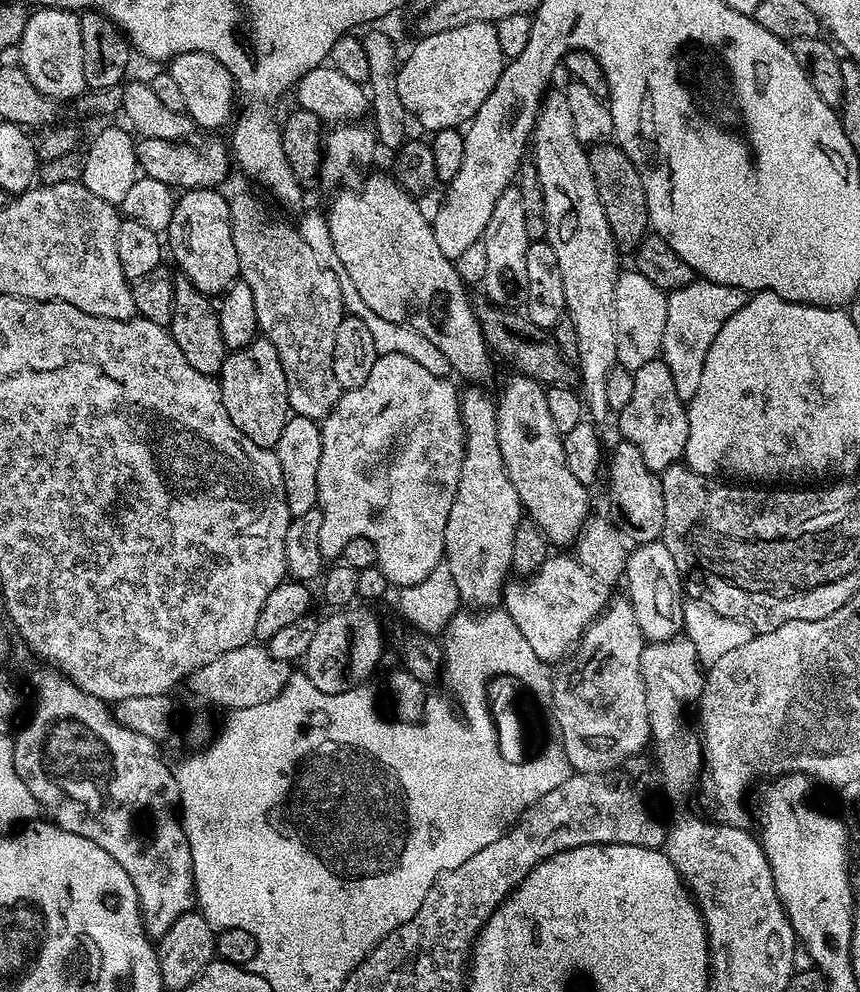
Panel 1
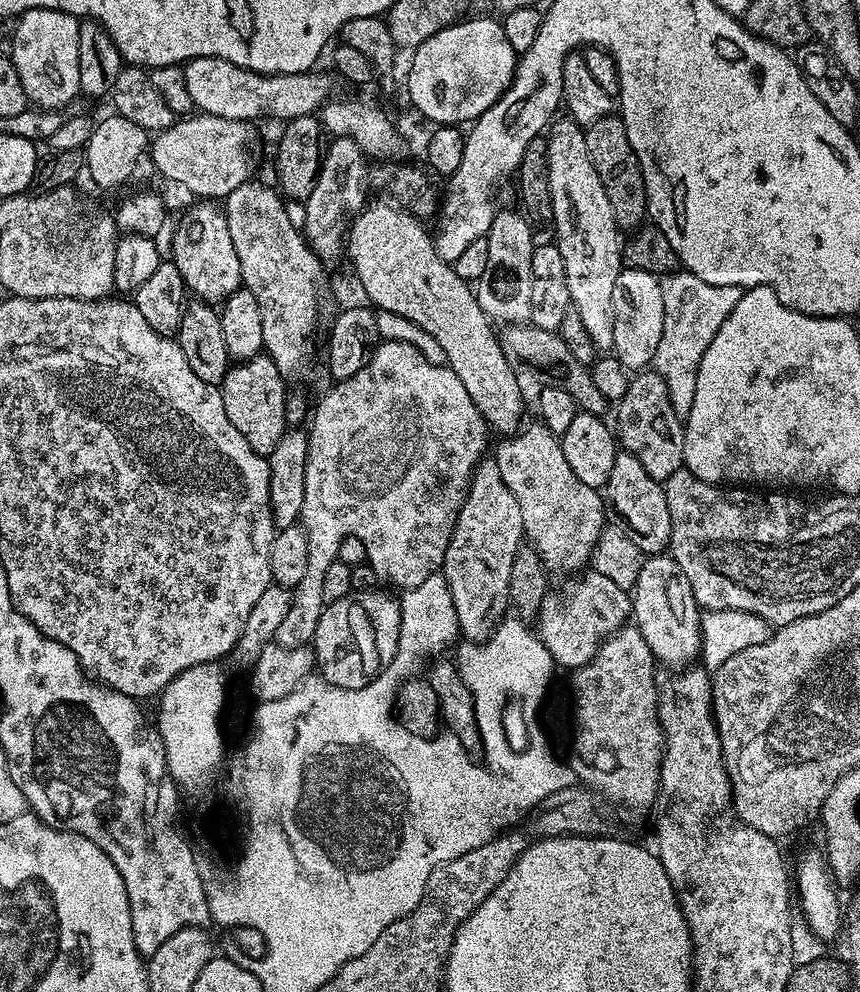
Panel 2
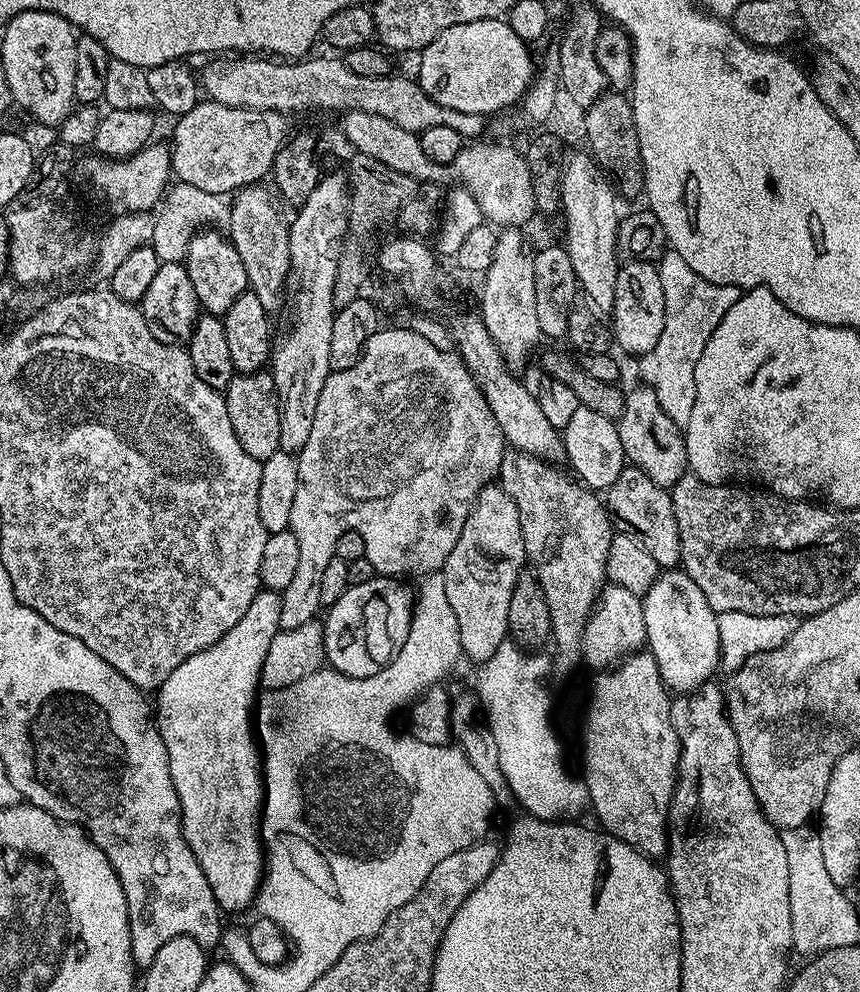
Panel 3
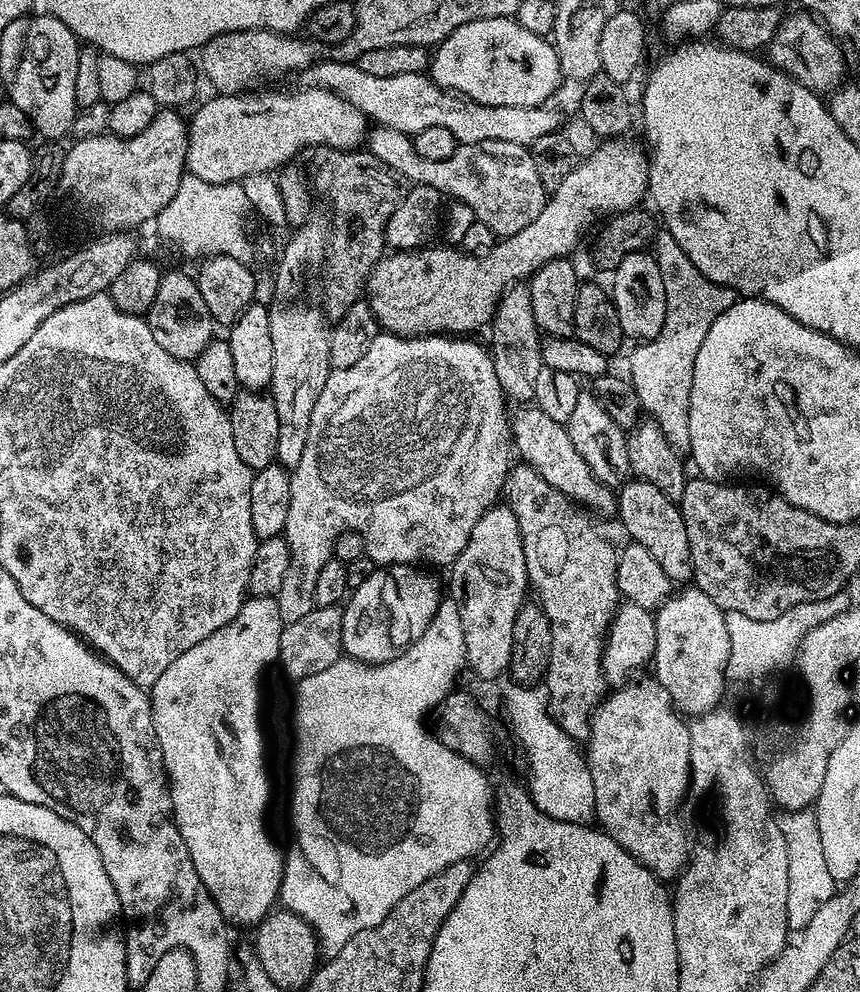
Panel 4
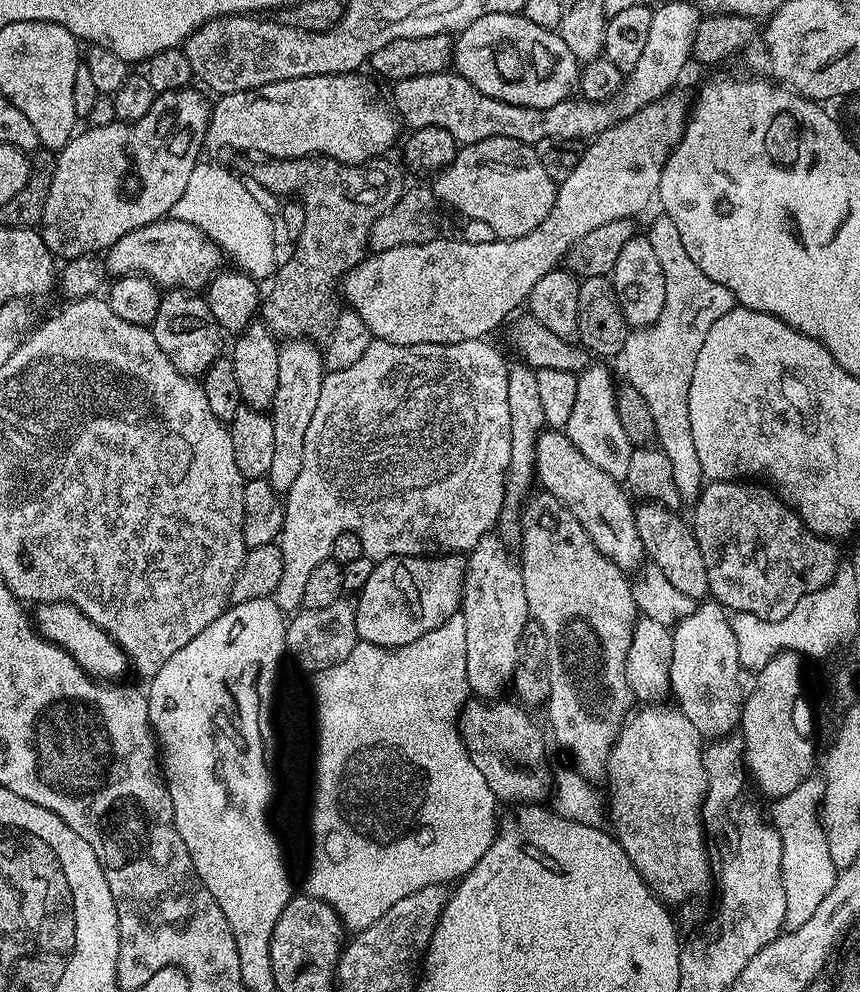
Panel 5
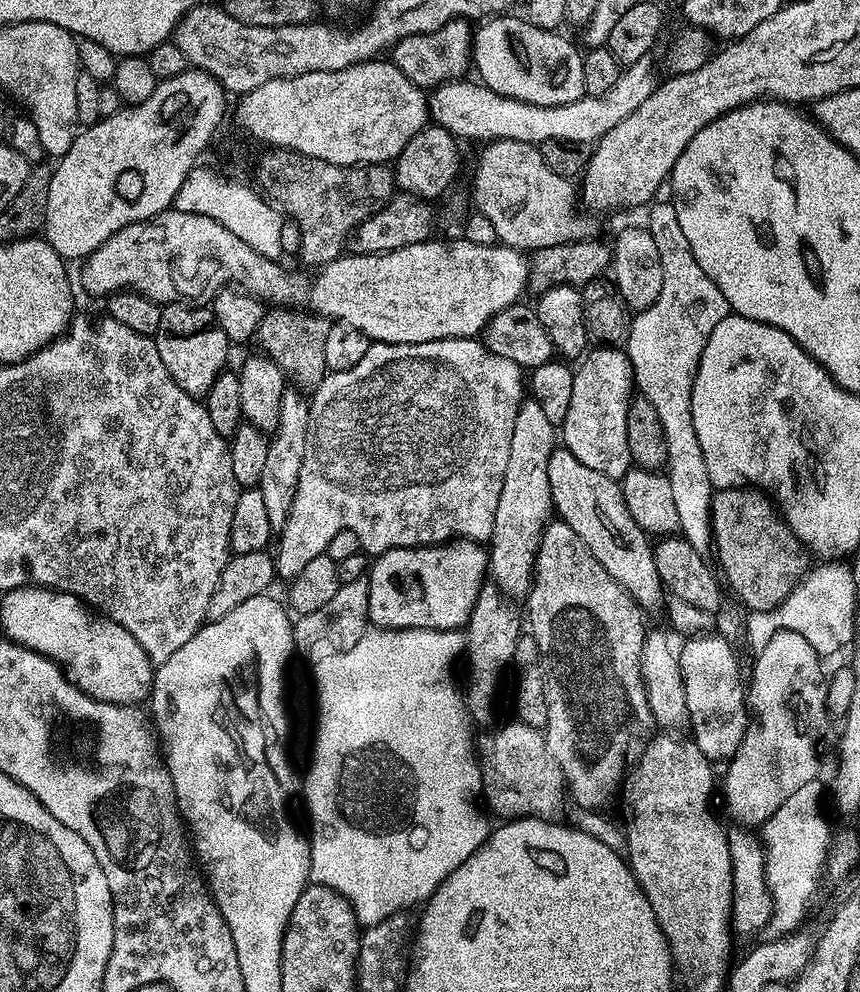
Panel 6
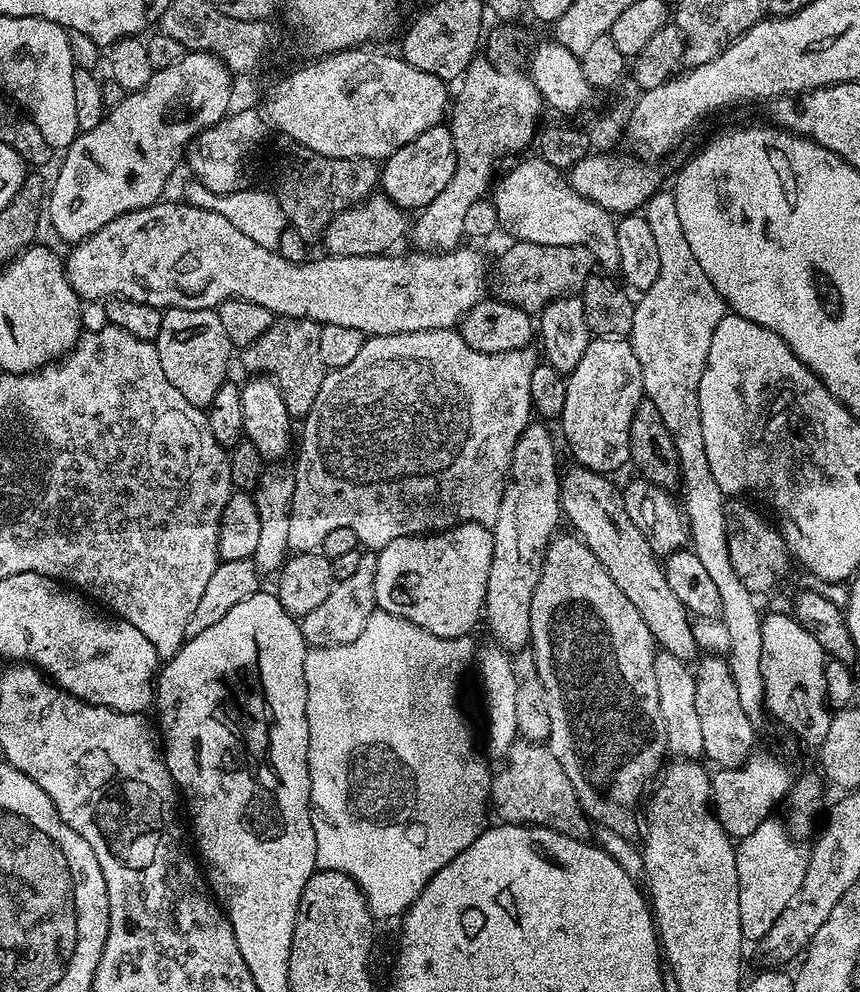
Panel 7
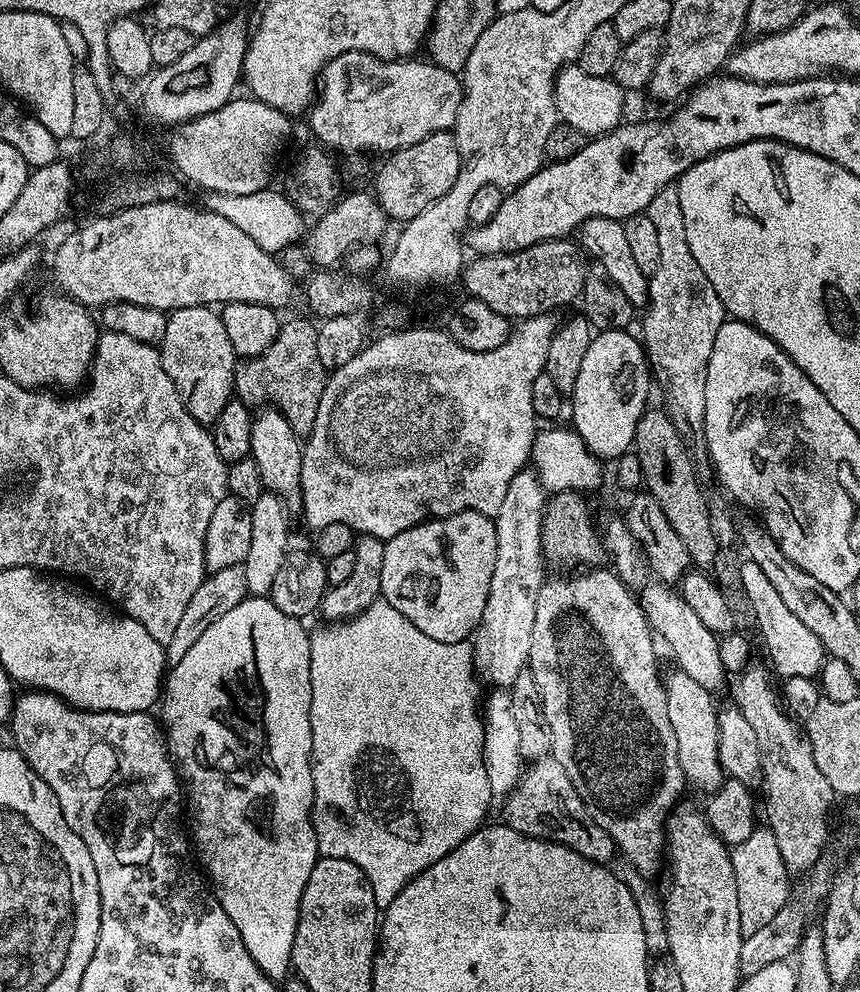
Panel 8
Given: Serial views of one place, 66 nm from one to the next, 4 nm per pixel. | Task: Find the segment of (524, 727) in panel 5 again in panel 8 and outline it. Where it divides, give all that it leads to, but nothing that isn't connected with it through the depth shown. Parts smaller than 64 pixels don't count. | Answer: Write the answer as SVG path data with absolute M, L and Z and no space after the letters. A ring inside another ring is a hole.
M545 758L529 763L520 773L520 780L514 791L503 797L502 804L503 823L524 836L553 840L596 864L607 865L608 859L617 855L616 843L588 813L578 790L574 790L574 782L570 782L570 774L562 770L562 762Z

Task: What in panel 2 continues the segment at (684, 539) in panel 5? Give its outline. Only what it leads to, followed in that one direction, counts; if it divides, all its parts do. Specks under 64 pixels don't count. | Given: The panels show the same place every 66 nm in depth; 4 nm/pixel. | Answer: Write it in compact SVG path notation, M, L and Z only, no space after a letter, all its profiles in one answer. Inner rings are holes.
M617 451L610 478L602 489L604 518L611 527L622 530L641 554L660 554L670 542L670 509L666 507L666 494L661 481L646 473L642 462L629 452Z

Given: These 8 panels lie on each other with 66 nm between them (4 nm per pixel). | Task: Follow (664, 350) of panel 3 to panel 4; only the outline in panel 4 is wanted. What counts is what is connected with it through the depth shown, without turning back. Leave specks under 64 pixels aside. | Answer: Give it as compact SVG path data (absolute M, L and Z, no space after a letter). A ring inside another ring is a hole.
M666 230L656 233L654 255L658 270L662 270L662 286L666 286L666 322L662 322L662 330L658 330L655 338L637 343L633 347L636 349L628 360L626 372L638 394L641 409L658 422L658 426L662 426L662 432L666 434L670 446L684 454L690 446L690 386L694 386L694 358L698 358L698 349L702 347L706 333L710 326L714 326L718 314L730 310L730 306L738 299L738 293L732 288L710 282L710 278L706 278L706 274L702 274L698 266L690 262L690 258L686 258L682 246L678 246L678 242L674 242L674 238Z

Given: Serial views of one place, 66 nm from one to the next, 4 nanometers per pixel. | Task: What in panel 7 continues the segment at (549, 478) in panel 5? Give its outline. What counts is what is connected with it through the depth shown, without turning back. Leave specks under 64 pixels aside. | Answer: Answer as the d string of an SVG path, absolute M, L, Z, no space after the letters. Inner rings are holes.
M572 466L568 473L565 471L560 482L560 510L563 519L568 519L576 527L573 528L575 535L583 540L594 558L602 562L606 574L614 578L618 590L622 590L638 614L642 614L642 622L650 626L650 634L656 639L657 645L682 661L695 661L698 641L692 629L690 613L682 606L682 602L678 602L678 594L670 590L670 582L666 582L664 565L658 559L658 554L650 542L642 538L642 530L630 522L623 491L619 487L615 488L608 480L611 479L603 472L592 472L579 466Z

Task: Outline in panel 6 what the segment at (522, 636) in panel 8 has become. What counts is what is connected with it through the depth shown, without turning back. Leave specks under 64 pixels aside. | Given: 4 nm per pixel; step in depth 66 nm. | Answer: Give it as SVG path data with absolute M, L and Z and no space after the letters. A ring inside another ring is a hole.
M531 398L521 400L520 409L514 418L514 434L510 434L510 459L506 462L502 491L494 512L494 529L488 541L488 572L491 581L510 598L525 597L532 587L537 548L544 525L553 511L546 466L557 444L557 429L546 419L546 413L538 406L538 402Z

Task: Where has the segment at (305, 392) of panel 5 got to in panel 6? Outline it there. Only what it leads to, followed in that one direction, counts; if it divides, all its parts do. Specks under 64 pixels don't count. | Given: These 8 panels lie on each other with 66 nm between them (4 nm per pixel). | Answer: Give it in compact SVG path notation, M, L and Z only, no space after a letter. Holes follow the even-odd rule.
M285 390L281 396L277 428L271 433L266 450L266 462L258 485L273 530L284 527L290 514L290 506L294 502L294 494L298 490L298 474L302 470L302 458L306 458L306 430L310 422L309 403L309 397L300 390Z

